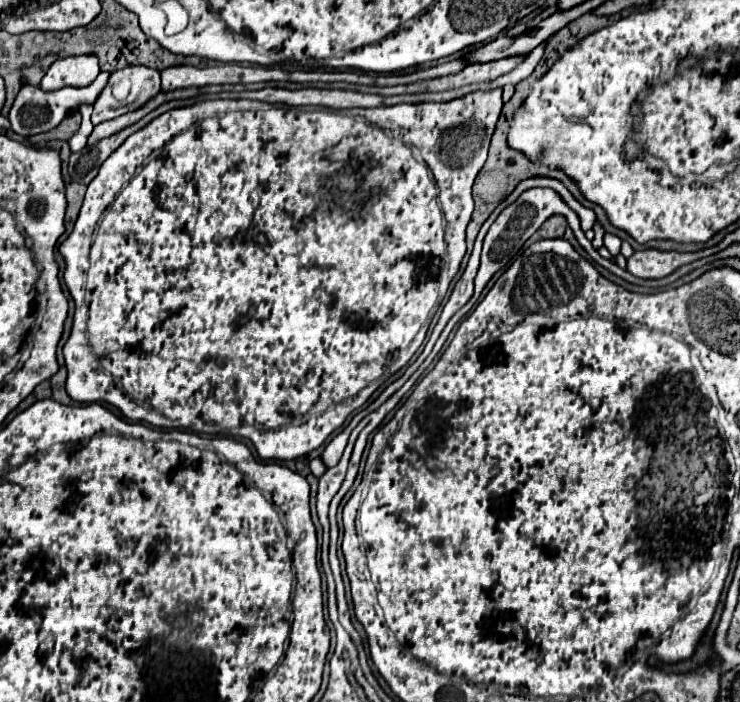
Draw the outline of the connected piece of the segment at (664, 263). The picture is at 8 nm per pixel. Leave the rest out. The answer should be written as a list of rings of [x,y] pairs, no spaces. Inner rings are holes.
[[[643,250],[635,252],[627,260],[627,270],[643,280],[657,280],[673,274],[683,264],[691,264],[699,258],[707,256],[707,250],[695,254],[679,254],[679,252],[657,252],[657,250]]]

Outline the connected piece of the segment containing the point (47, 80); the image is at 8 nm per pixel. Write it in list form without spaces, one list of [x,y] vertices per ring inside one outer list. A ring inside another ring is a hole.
[[[69,56],[53,62],[41,80],[43,90],[59,90],[65,86],[89,86],[99,74],[95,56]]]

